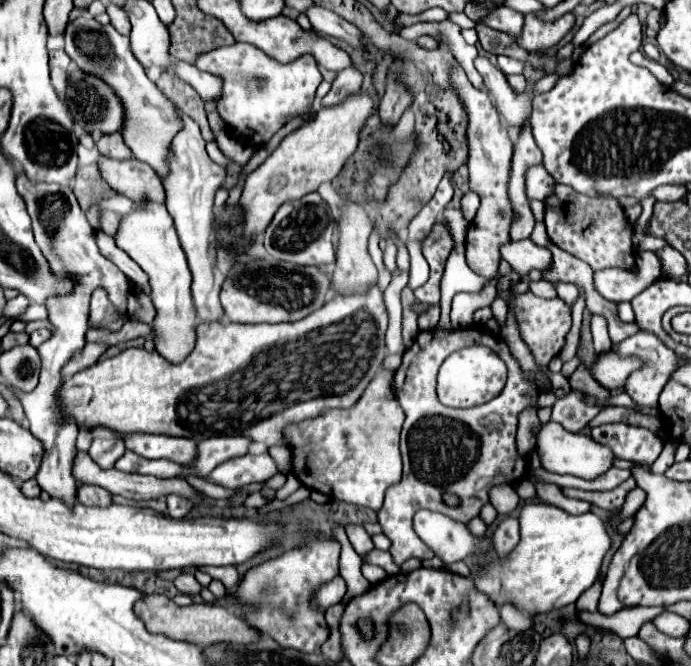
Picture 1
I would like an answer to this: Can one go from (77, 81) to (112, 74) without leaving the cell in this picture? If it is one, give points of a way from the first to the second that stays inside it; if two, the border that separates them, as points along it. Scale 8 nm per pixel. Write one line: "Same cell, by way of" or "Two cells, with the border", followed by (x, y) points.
Two cells, with the border (78, 68), (85, 71), (85, 74), (97, 75), (100, 79), (103, 79), (103, 82), (108, 83), (116, 92), (116, 95), (120, 96), (125, 112)

